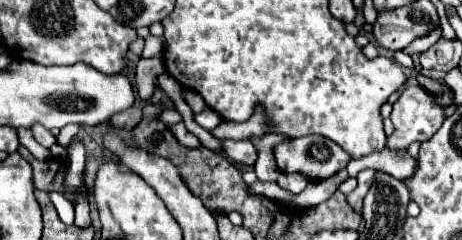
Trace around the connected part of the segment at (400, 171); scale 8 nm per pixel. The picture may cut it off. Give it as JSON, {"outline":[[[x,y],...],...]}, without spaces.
{"outline":[[[383,149],[381,153],[373,153],[369,157],[351,159],[347,165],[347,173],[349,173],[349,177],[355,177],[359,171],[363,171],[367,167],[385,171],[385,173],[393,175],[395,179],[407,179],[413,175],[417,163],[415,163],[415,159],[411,159],[411,155],[407,151],[405,153],[389,153],[389,149]]]}

